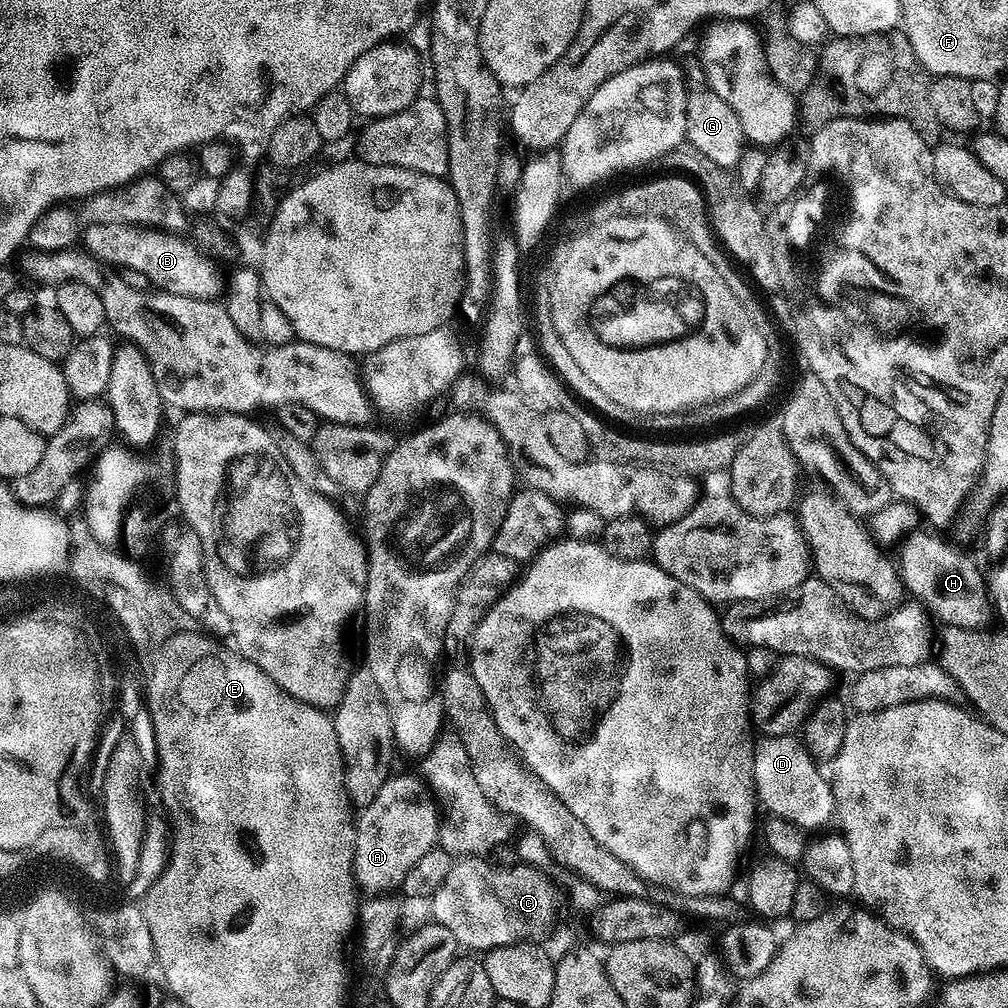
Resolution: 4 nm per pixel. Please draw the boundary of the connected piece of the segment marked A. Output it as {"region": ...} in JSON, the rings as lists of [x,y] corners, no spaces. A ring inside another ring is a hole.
{"region":[[[393,774],[388,777],[382,790],[374,794],[374,802],[359,809],[354,820],[356,837],[352,875],[361,893],[395,893],[403,885],[406,873],[414,867],[414,862],[437,847],[442,825],[436,817],[435,802],[423,779]]]}

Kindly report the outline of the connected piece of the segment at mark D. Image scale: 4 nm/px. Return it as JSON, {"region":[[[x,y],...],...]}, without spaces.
{"region":[[[761,735],[752,749],[752,777],[759,807],[769,816],[790,821],[797,828],[811,830],[833,819],[836,811],[829,777],[819,772],[803,743],[795,735]]]}

